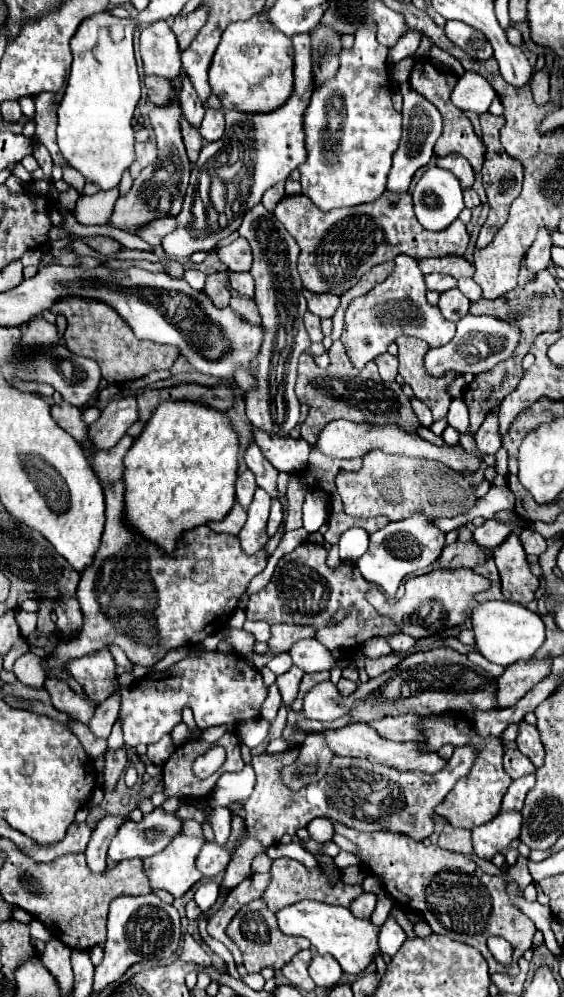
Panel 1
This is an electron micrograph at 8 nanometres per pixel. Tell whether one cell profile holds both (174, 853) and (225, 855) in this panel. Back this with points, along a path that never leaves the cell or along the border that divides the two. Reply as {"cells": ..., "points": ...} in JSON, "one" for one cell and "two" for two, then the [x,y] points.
{"cells":"two","points":[[204,879],[204,876],[199,872],[199,869],[197,868],[196,859],[199,855],[199,852],[202,850],[202,847],[205,845],[206,841]]}

